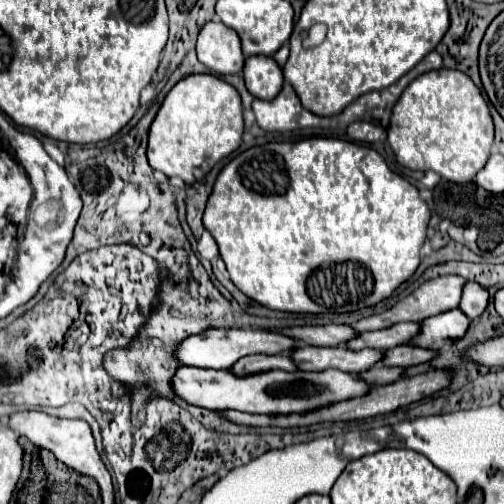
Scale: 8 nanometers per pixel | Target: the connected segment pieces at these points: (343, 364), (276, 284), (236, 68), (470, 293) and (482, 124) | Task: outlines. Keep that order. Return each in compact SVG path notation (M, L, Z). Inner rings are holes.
M297 347L293 351L293 359L301 371L325 371L325 369L339 369L347 373L361 373L369 367L377 365L385 353L363 349L353 351L347 347Z
M311 137L297 143L267 143L263 147L253 147L231 159L223 171L219 173L213 193L209 197L203 225L205 229L215 237L219 245L221 259L227 265L227 271L231 275L231 281L241 289L249 299L285 313L349 313L359 311L365 307L373 307L379 301L391 297L391 293L405 283L419 267L421 263L421 245L427 237L427 225L429 225L431 211L425 201L421 201L421 195L417 187L413 187L409 181L393 173L385 159L362 143L351 143L343 139L325 139L325 137Z
M207 23L201 29L197 41L197 57L217 75L241 73L245 63L237 31L223 23Z
M469 281L463 287L463 297L461 297L459 309L467 317L475 319L475 317L479 317L487 309L487 305L489 305L489 291L487 291L487 287L479 285L477 281Z
M441 67L441 69L419 75L403 91L401 99L393 107L387 135L389 135L389 145L395 151L395 157L403 167L409 167L415 171L429 171L431 169L447 181L467 183L485 167L489 153L491 153L495 127L493 127L489 107L481 95L479 87L471 81L471 77L461 71Z

